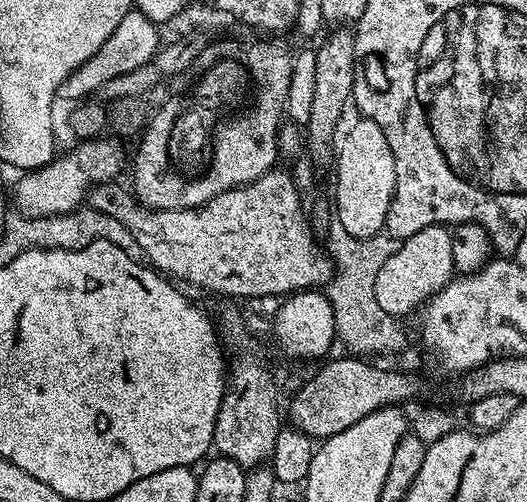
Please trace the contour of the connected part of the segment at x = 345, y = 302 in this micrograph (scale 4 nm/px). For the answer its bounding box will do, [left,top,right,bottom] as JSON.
[325,219,411,357]

